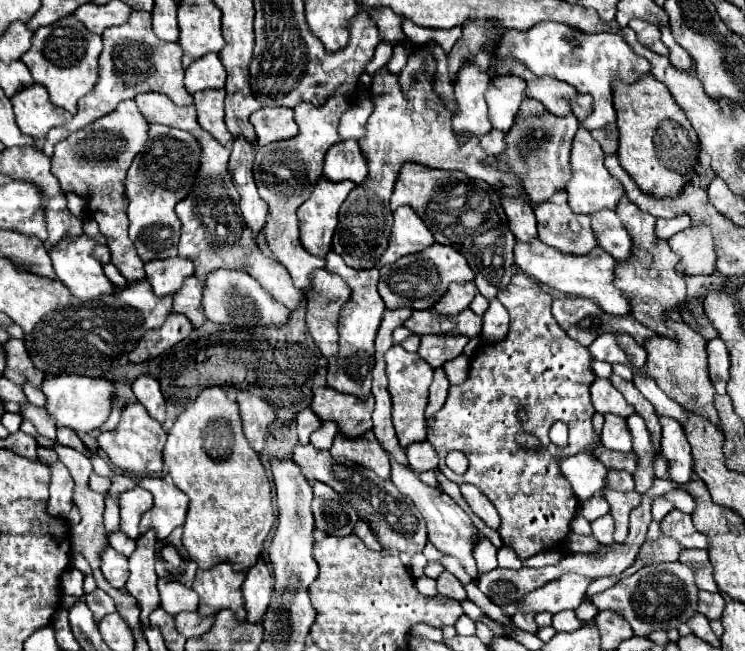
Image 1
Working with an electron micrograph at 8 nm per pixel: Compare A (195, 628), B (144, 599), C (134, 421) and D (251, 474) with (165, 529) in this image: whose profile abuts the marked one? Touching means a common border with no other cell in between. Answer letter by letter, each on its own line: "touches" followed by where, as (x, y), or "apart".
A: apart
B: touches (153, 534)
C: touches (150, 475)
D: touches (185, 494)

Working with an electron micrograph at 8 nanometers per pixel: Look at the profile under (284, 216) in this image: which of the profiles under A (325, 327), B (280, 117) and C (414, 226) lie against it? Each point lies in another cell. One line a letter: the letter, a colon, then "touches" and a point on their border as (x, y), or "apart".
A: touches (310, 277)
B: touches (286, 138)
C: apart

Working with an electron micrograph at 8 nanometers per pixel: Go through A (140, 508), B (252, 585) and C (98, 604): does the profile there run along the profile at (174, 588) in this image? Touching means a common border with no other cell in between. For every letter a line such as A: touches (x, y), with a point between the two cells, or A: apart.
A: apart
B: apart
C: apart

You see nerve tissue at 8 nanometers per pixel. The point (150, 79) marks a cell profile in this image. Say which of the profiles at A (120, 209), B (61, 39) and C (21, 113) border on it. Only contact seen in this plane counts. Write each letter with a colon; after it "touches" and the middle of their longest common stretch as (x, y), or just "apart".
A: touches (88, 124)
B: touches (96, 78)
C: touches (55, 127)

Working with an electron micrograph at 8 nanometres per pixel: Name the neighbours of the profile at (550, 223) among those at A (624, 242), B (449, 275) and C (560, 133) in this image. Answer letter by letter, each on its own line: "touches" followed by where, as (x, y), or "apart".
A: touches (592, 231)
B: apart
C: touches (549, 197)

